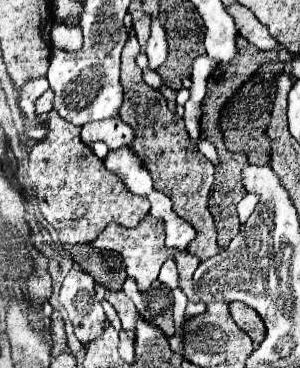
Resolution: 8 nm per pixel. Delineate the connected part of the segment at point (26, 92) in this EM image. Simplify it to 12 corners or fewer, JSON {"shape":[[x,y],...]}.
{"shape":[[47,77],[27,79],[17,93],[21,111],[35,117],[35,101],[49,89]]}

